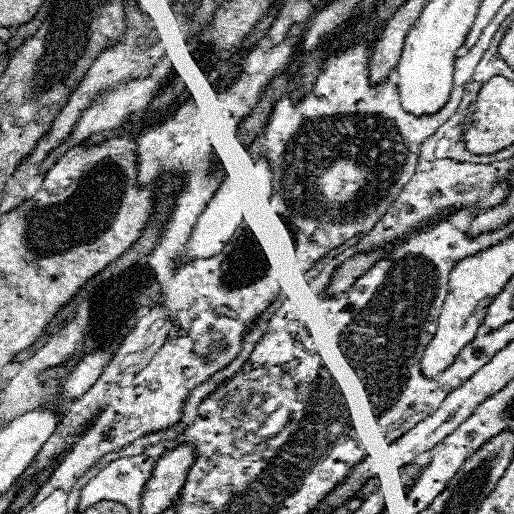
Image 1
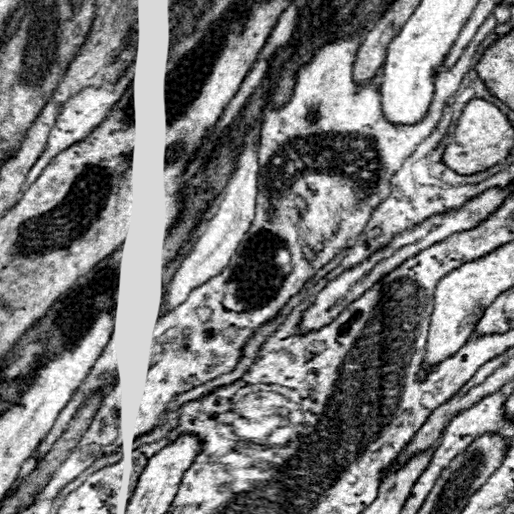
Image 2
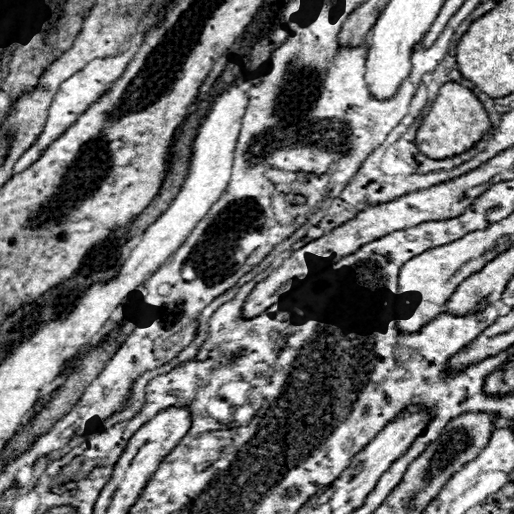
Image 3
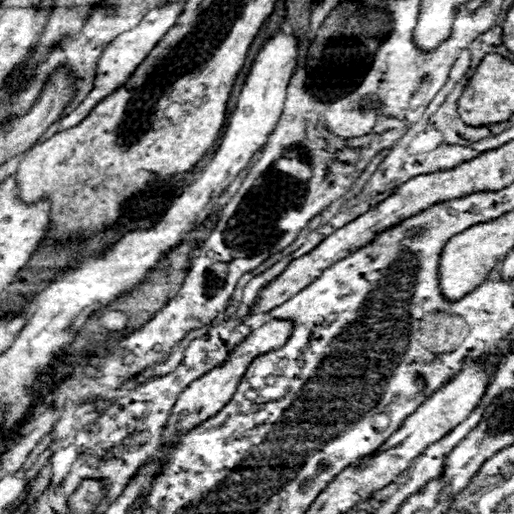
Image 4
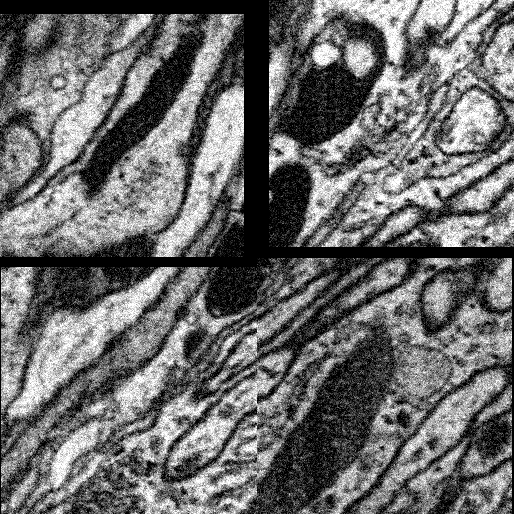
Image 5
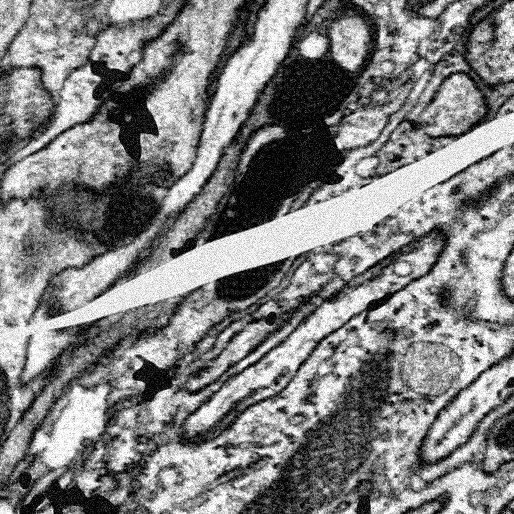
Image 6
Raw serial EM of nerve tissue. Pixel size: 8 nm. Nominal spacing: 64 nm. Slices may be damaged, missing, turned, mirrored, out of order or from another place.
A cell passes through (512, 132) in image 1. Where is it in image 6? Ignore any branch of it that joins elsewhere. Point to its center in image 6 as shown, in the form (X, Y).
(460, 105)

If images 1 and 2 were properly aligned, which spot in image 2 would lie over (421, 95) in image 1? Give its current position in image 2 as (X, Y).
(402, 115)

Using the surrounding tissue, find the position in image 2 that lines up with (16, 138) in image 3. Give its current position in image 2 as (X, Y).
(18, 158)

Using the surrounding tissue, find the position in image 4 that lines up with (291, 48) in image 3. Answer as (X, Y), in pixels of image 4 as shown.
(332, 14)

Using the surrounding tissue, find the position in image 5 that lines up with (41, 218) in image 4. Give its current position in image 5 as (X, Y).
(18, 291)

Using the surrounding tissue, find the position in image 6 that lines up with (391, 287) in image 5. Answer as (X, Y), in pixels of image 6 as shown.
(399, 284)

